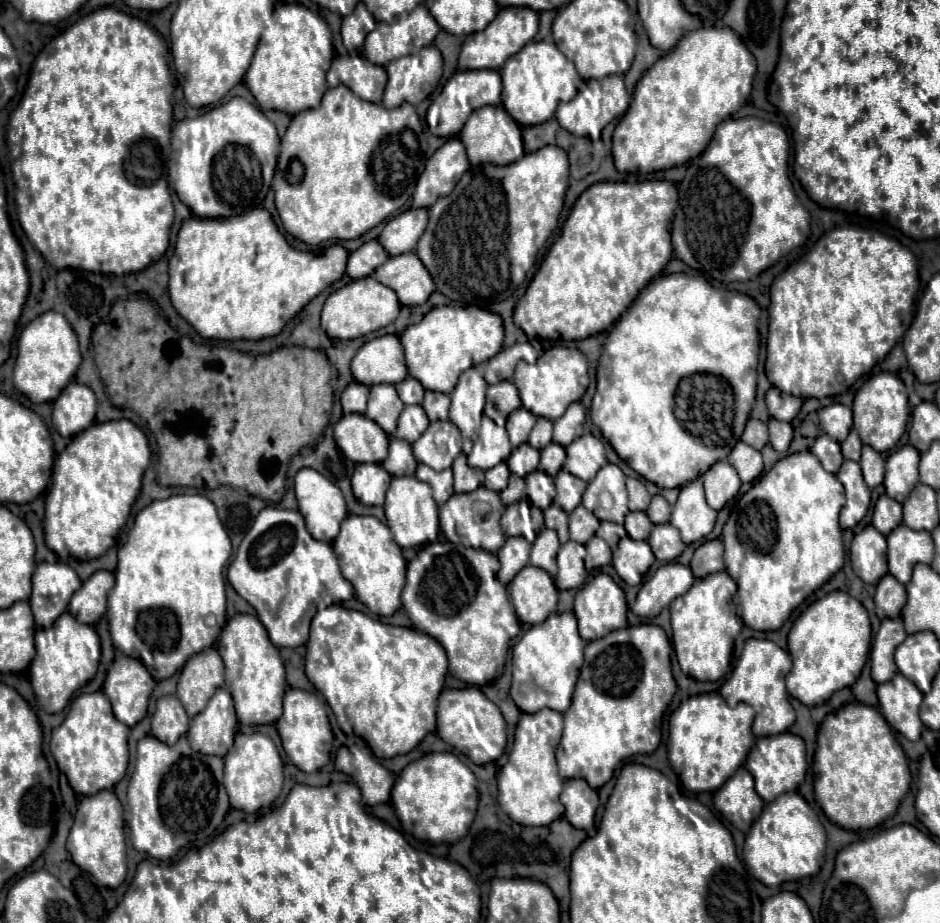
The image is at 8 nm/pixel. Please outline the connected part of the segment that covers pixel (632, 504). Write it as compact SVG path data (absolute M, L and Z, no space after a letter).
M627 478L627 494L629 494L629 508L631 510L647 510L651 496L647 494L645 486L637 478Z

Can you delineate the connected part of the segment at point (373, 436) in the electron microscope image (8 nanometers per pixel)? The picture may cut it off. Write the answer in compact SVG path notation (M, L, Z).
M345 414L335 426L335 442L353 462L383 462L389 436L363 414Z

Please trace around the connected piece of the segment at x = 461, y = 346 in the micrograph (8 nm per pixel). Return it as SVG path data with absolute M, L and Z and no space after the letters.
M437 306L425 314L421 322L411 324L399 338L405 350L409 374L421 380L427 390L449 394L461 372L493 358L503 348L503 322L499 314L477 306Z

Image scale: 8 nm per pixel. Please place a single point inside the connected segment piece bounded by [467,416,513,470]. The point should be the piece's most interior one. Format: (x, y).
(493, 445)

